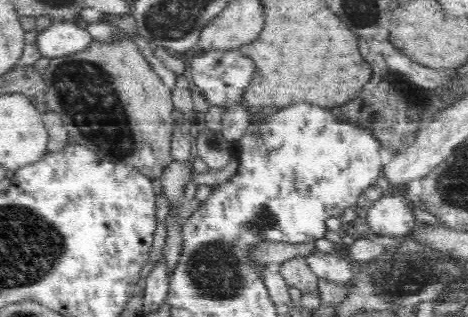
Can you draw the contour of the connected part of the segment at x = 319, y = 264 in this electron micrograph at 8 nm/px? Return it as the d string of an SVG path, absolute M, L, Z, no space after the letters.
M315 250L306 260L317 277L333 281L337 285L347 285L349 288L354 285L356 270L350 262L341 260L339 255Z

